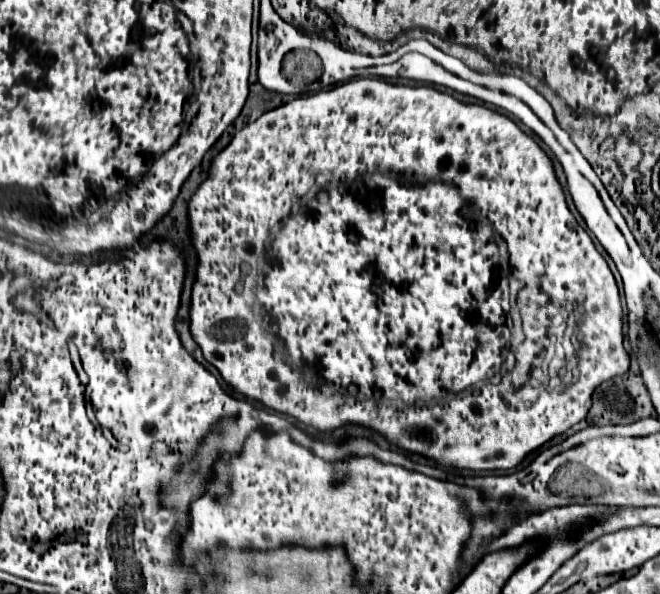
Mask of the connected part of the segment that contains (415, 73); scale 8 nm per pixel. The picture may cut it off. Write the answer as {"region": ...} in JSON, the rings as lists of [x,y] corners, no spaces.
{"region":[[[410,52],[404,54],[398,62],[388,64],[388,66],[374,66],[370,68],[370,76],[376,78],[406,78],[406,80],[416,80],[416,82],[428,82],[428,84],[440,84],[446,86],[454,92],[460,92],[464,96],[478,98],[486,104],[494,104],[498,108],[498,102],[494,102],[494,90],[486,90],[482,86],[474,86],[472,82],[466,82],[432,62],[430,58]]]}

